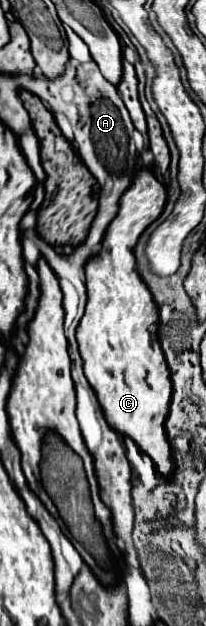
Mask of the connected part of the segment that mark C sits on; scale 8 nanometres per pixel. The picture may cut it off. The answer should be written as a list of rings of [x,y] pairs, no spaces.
[[[142,169],[132,189],[122,195],[120,211],[110,223],[102,251],[86,263],[88,303],[78,325],[76,339],[84,359],[84,373],[98,397],[106,423],[122,437],[132,439],[146,453],[156,471],[170,479],[174,459],[164,421],[172,397],[172,381],[158,341],[158,309],[148,285],[136,273],[134,247],[144,229],[160,217],[166,205],[166,189],[152,171]]]

